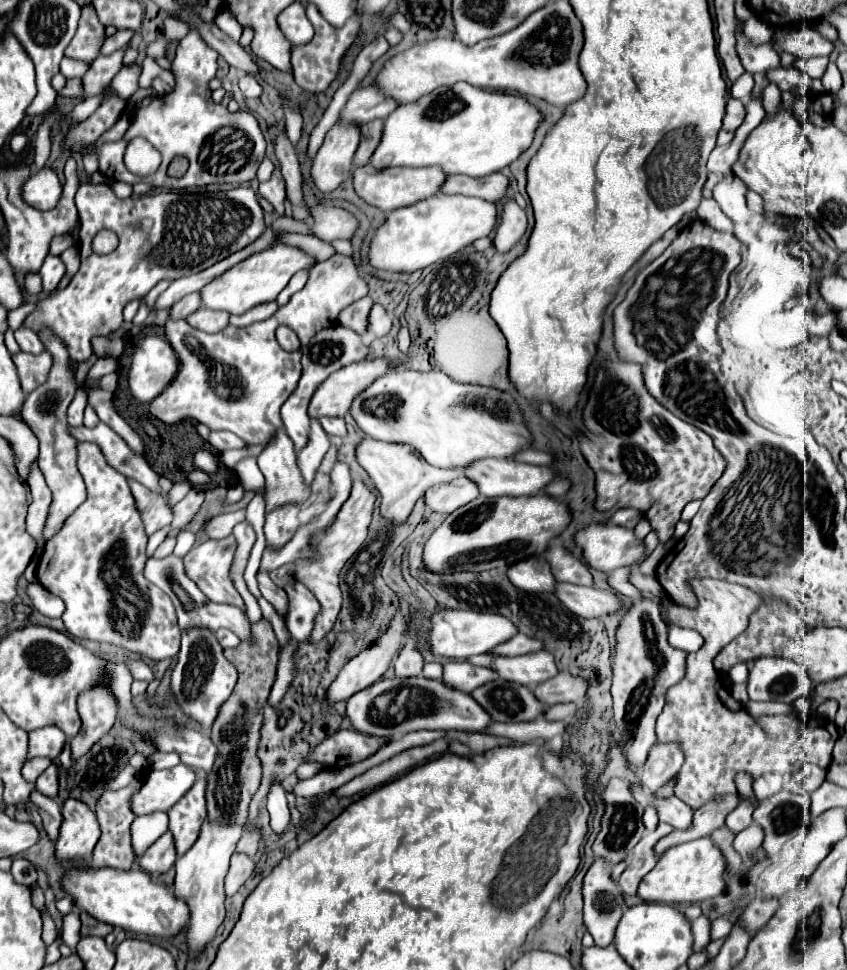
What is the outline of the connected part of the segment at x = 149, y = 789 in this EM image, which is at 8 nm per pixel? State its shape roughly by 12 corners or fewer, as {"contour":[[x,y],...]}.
{"contour":[[180,763],[152,771],[132,799],[136,815],[168,811],[194,785]]}

